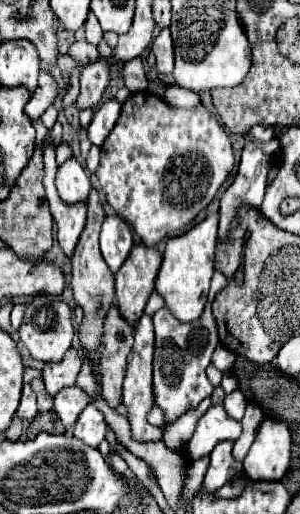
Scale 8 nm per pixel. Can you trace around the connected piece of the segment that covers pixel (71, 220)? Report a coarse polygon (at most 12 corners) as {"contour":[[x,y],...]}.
{"contour":[[55,147],[44,152],[43,185],[59,228],[71,256],[85,226],[87,204],[65,204],[54,183]]}

